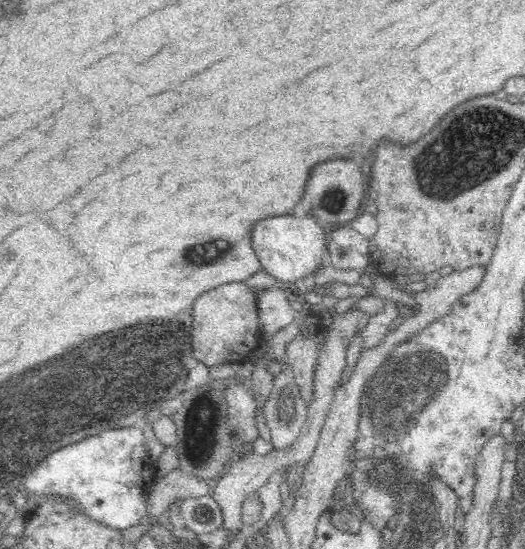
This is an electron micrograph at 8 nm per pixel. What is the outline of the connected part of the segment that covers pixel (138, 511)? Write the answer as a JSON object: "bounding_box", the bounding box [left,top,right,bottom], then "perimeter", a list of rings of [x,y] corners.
{"bounding_box":[24,425,156,531],"perimeter":[[[134,425],[110,429],[72,443],[38,463],[24,479],[24,487],[31,498],[42,494],[60,495],[73,501],[90,519],[120,531],[140,525],[148,513],[149,490],[156,478],[155,461],[144,449],[148,432],[143,425]]]}

